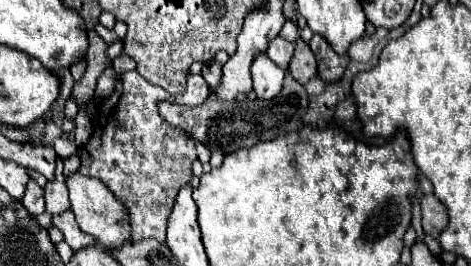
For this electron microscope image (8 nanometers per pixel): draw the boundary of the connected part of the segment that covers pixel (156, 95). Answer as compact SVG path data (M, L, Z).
M131 70L131 72L125 72L123 76L119 76L119 80L113 88L113 94L97 104L97 116L93 118L93 134L91 134L89 142L85 144L85 154L81 154L79 172L83 176L99 178L105 186L111 188L111 192L121 202L125 202L125 206L129 208L129 214L131 214L133 242L139 242L145 238L155 238L157 242L165 244L167 220L175 206L175 198L177 198L179 190L193 176L191 164L193 164L193 160L197 160L195 142L183 130L167 126L167 122L159 116L157 102L169 100L169 102L177 102L177 104L185 104L185 106L197 106L197 104L205 102L209 91L209 86L202 75L189 74L185 92L171 96L167 90L157 88L151 82L147 82L141 74L137 74L137 70Z

